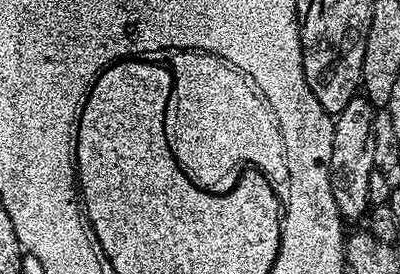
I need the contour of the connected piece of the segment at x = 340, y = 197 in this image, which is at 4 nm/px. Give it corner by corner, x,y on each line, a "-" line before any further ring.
357,96
352,98
350,104
346,104
346,108
342,108
342,112
335,115
334,118
328,175
330,176
330,192
334,192
334,204
345,223
356,222
359,218
361,221
370,209
368,205
370,172
377,169
378,166
378,162
376,162
376,142
372,139
372,115
374,115
374,109
371,103
364,96

